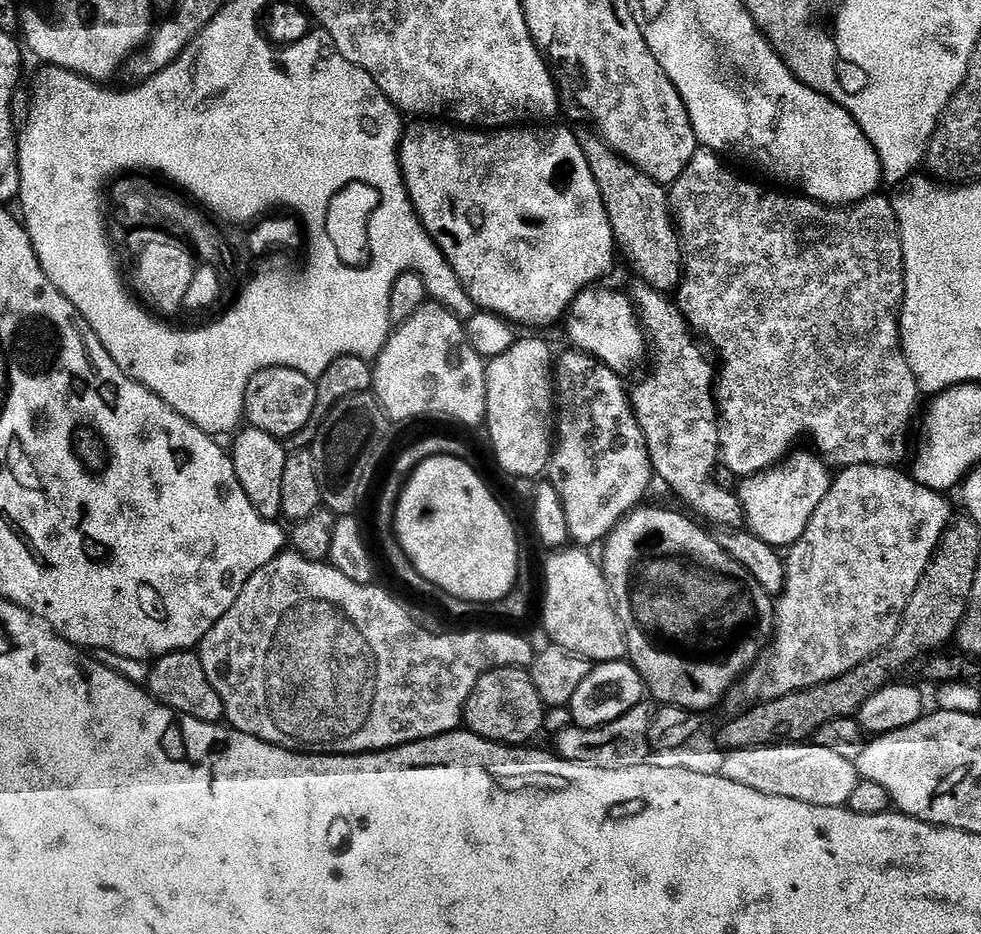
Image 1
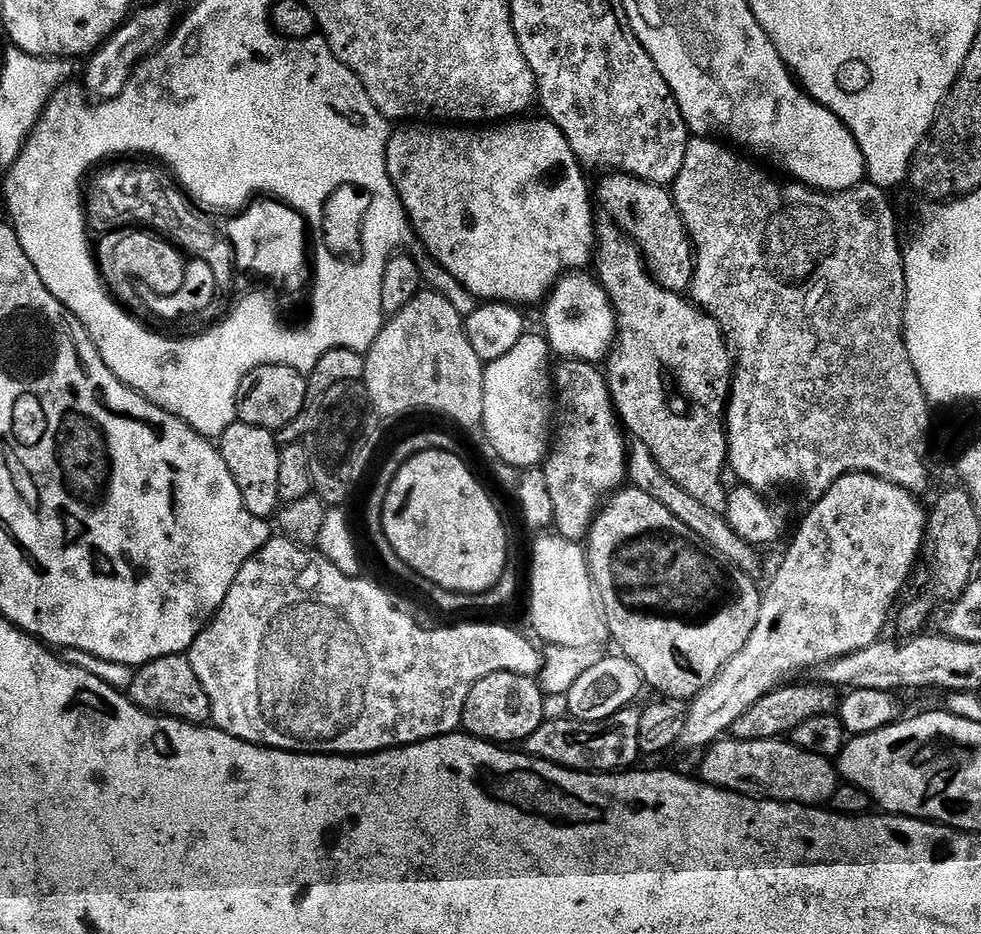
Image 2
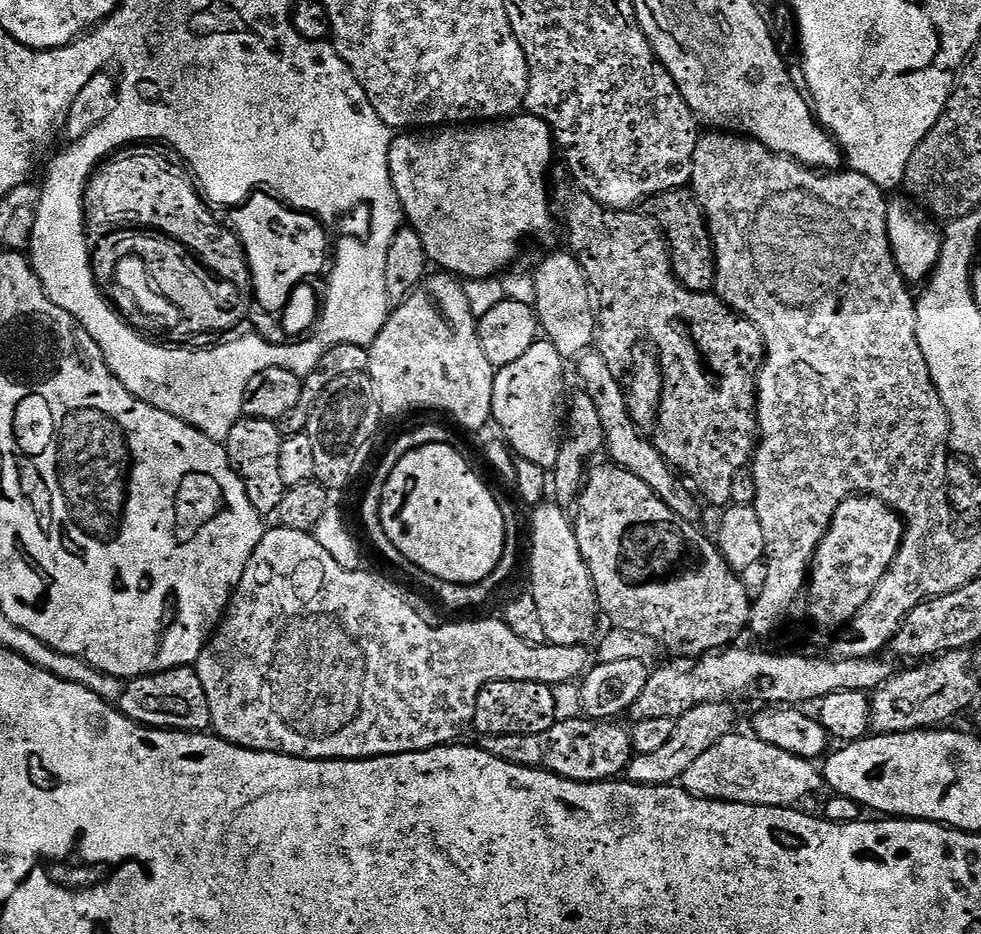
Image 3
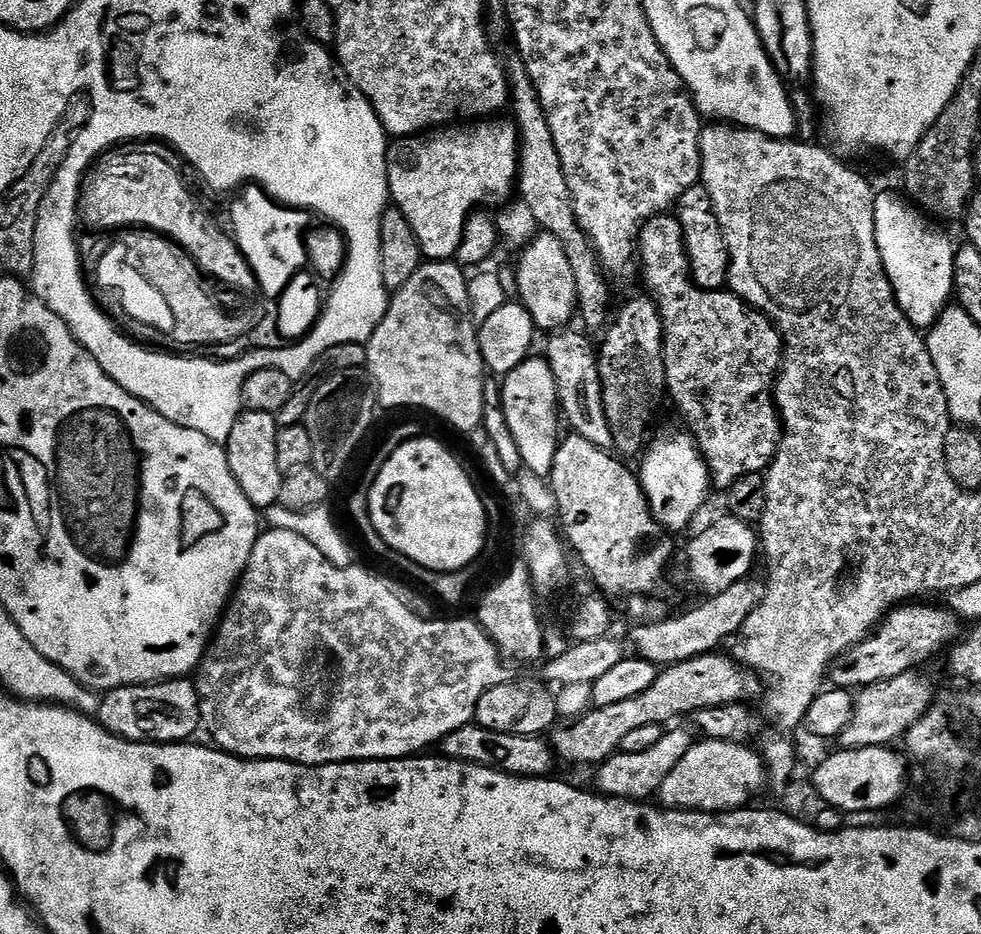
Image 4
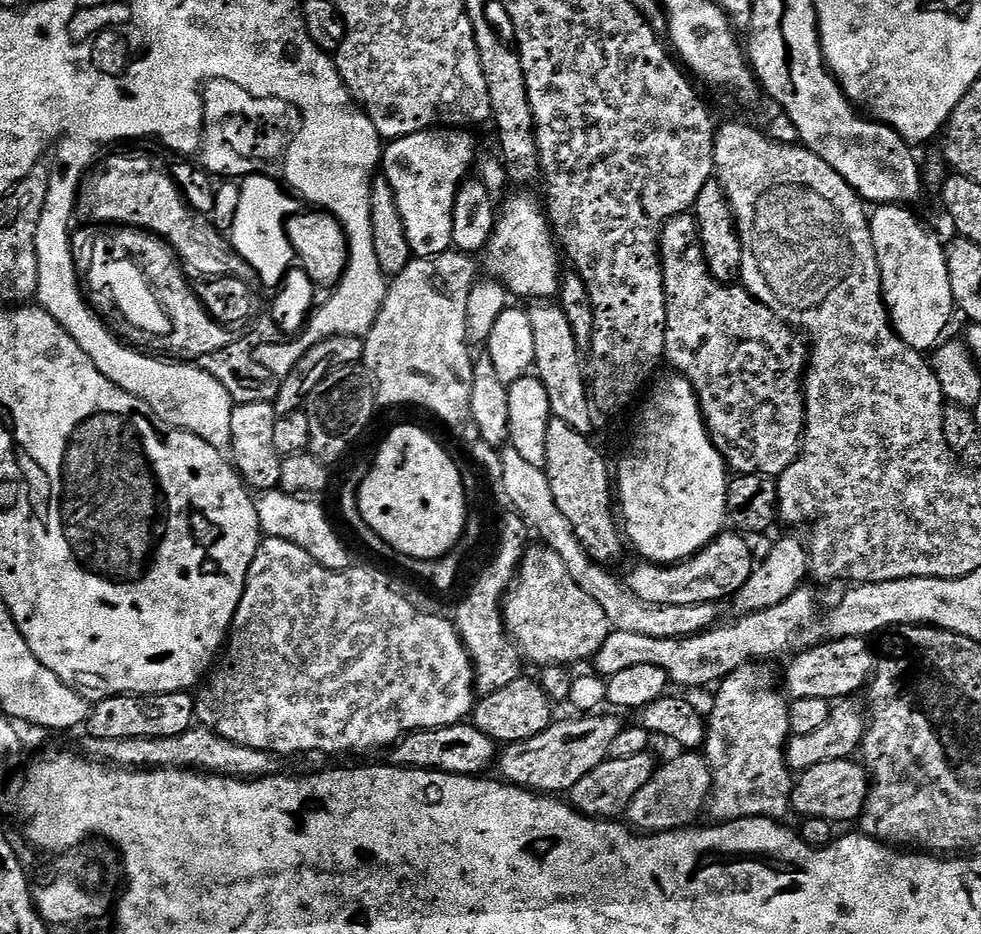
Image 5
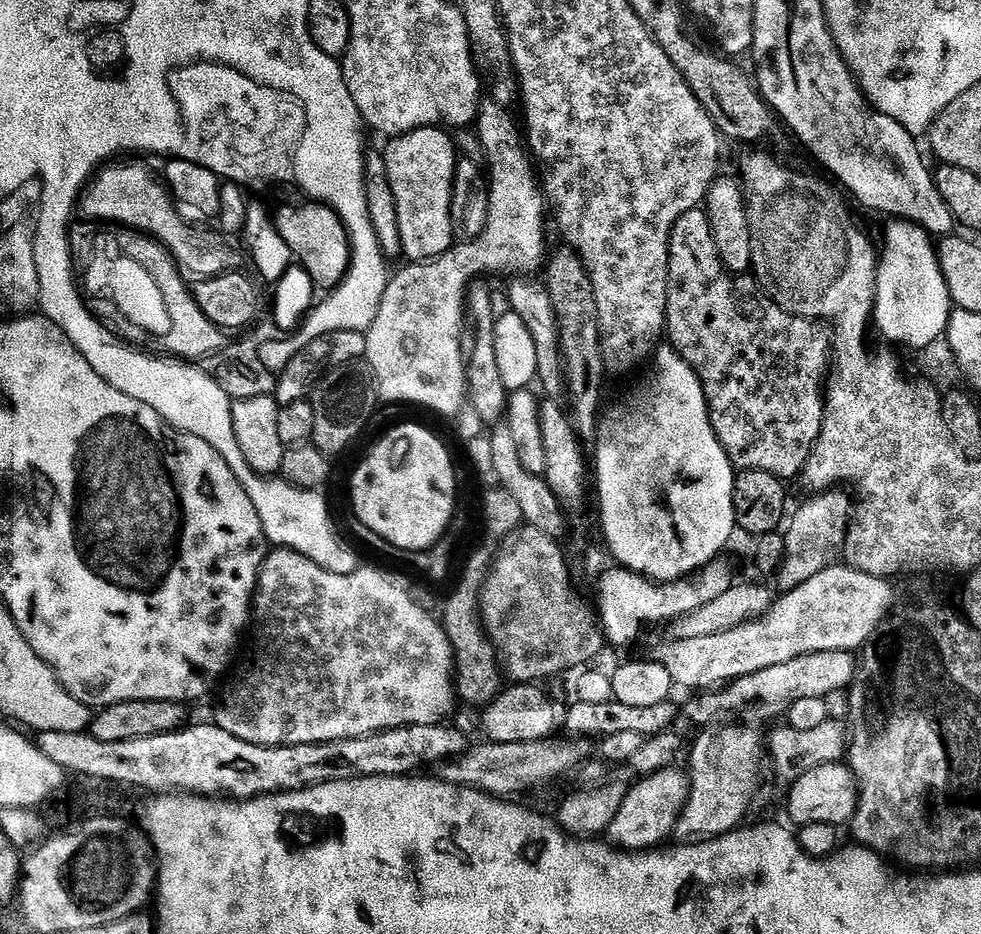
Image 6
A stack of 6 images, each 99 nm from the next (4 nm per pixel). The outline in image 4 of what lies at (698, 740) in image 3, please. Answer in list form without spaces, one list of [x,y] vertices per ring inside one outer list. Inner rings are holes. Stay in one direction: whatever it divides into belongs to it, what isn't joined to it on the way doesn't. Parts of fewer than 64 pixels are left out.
[[[672,726],[664,730],[658,742],[645,751],[639,751],[638,754],[617,751],[616,755],[609,756],[603,764],[595,769],[595,791],[606,796],[617,796],[623,800],[637,802],[644,802],[655,797],[660,791],[662,782],[670,774],[670,770],[674,770],[674,766],[678,766],[678,762],[686,754],[686,750],[690,750],[694,743],[693,733],[687,727],[685,727],[686,729],[676,727],[680,726]]]

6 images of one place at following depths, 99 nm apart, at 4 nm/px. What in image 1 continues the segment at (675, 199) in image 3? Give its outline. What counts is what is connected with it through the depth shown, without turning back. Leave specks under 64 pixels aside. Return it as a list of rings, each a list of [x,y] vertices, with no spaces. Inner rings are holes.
[[[611,150],[605,153],[602,191],[612,227],[612,240],[620,247],[625,262],[640,275],[641,285],[653,292],[675,293],[680,286],[682,257],[680,237],[668,207],[665,185],[635,168],[625,156]]]

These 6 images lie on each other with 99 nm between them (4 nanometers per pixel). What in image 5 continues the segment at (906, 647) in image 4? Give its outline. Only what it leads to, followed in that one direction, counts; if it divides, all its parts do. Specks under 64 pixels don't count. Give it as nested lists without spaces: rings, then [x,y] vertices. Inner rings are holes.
[[[847,636],[841,640],[826,640],[811,645],[801,651],[788,673],[782,676],[782,684],[788,687],[787,695],[793,701],[801,700],[827,700],[839,702],[845,698],[857,695],[856,691],[863,689],[871,681],[872,673],[876,667],[876,656],[867,639],[862,636]]]

